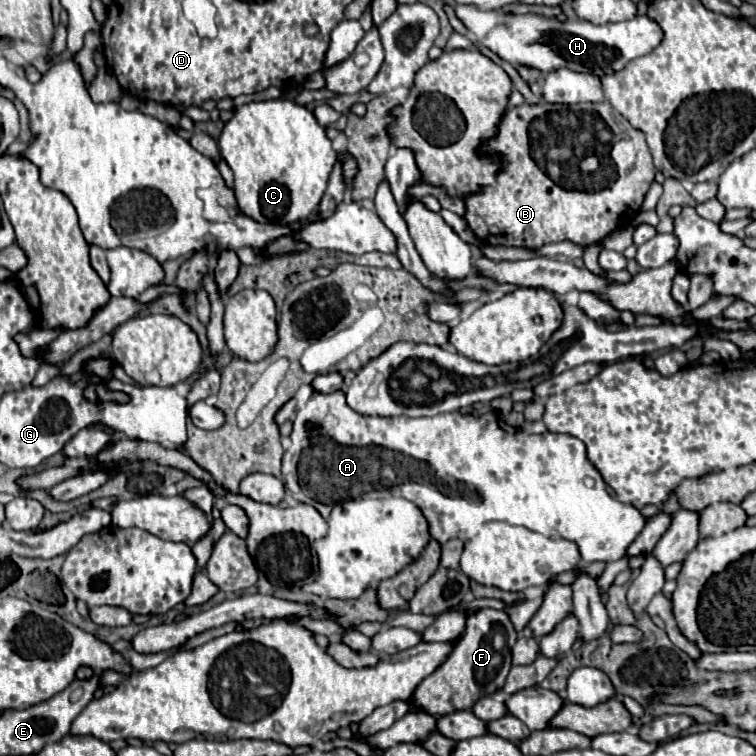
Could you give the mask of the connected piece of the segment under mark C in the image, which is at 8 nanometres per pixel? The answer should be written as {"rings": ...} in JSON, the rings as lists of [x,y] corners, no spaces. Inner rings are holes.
{"rings":[[[264,100],[234,108],[234,116],[226,122],[216,142],[220,156],[234,172],[238,206],[244,214],[256,218],[256,222],[296,222],[296,218],[308,218],[318,208],[328,186],[330,172],[338,160],[338,154],[332,150],[332,142],[314,114],[294,100]]]}

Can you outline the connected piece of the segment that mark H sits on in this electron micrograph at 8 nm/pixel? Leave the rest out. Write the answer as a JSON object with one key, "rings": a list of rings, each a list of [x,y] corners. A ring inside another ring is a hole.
{"rings":[[[456,6],[456,16],[478,38],[478,42],[512,66],[526,64],[538,68],[542,74],[558,68],[570,68],[576,72],[590,72],[596,76],[622,70],[630,60],[652,52],[664,38],[660,24],[650,16],[636,16],[632,20],[596,26],[586,20],[552,22],[552,18],[538,14],[506,14],[506,12],[482,12],[476,6]]]}

